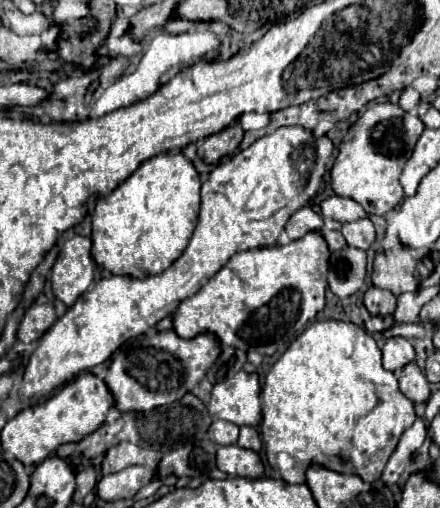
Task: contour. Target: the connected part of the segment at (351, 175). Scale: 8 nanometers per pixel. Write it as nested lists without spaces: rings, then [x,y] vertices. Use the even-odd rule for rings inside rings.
[[[370,102],[340,146],[336,166],[330,172],[334,192],[362,204],[366,214],[386,216],[392,212],[404,198],[398,176],[406,160],[412,156],[412,148],[422,130],[424,124],[416,114],[404,112],[392,102]]]

